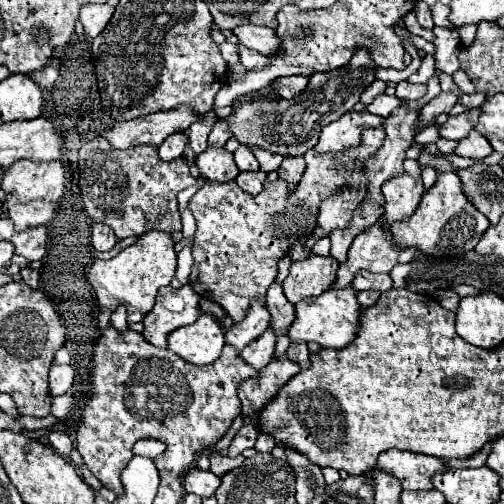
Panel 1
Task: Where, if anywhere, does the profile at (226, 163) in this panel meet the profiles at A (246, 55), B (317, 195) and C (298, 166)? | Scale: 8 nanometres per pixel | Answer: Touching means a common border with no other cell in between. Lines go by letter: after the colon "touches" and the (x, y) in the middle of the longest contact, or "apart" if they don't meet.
A: apart
B: touches (220, 181)
C: apart

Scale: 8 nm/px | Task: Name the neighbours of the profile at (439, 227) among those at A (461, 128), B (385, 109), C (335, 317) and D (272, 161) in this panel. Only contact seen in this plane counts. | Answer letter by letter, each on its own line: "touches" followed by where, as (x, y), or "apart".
A: apart
B: apart
C: apart
D: apart

